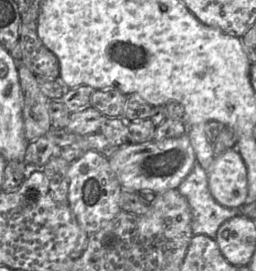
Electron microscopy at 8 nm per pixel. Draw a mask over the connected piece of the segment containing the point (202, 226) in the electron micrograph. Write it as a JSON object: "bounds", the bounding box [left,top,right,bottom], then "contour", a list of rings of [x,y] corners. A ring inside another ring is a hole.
{"bounds":[177,161,240,240],"contour":[[[197,161],[177,189],[187,199],[190,205],[192,213],[192,232],[194,235],[206,235],[215,240],[219,227],[225,221],[239,214],[240,208],[224,207],[215,201],[209,191],[207,173]]]}

